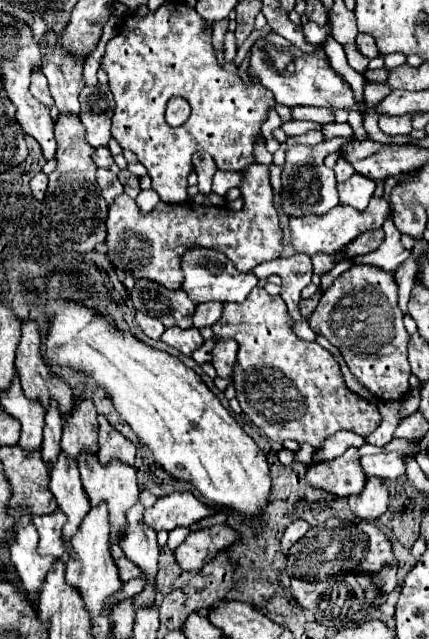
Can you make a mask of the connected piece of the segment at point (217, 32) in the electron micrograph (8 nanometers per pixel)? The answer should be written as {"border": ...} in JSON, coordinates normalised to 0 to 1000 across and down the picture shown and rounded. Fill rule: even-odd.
{"border":[[[513,30],[494,45],[494,74],[503,80],[503,92],[513,102],[522,102],[522,52],[531,45],[534,30]]]}

